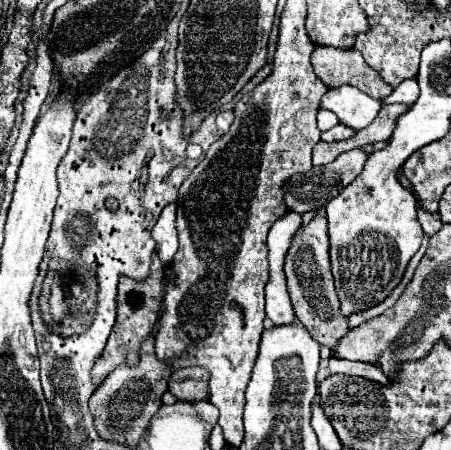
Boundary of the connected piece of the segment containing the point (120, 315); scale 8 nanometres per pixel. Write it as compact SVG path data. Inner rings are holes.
M157 253L151 255L151 271L145 279L137 281L133 277L121 277L119 287L117 287L117 319L113 325L113 331L109 335L109 341L101 353L101 357L95 361L91 369L91 379L95 385L99 385L113 369L119 365L137 365L139 363L139 353L141 353L141 343L151 335L153 325L159 319L159 309L163 301L163 277L165 277L165 267L161 265Z

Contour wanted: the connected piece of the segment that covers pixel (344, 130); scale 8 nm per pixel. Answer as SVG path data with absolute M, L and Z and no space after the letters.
M335 125L335 127L331 127L329 131L325 131L325 133L321 133L321 139L323 141L327 141L327 143L333 143L333 141L341 141L341 139L347 139L347 137L351 137L355 131L353 129L349 129L347 125Z

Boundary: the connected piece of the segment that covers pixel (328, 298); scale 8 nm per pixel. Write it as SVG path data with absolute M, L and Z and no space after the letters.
M315 213L313 221L303 223L299 231L293 235L291 247L285 255L285 275L287 275L287 289L291 295L297 319L321 345L327 345L333 349L337 341L349 331L349 325L339 311L339 301L333 287L325 215Z

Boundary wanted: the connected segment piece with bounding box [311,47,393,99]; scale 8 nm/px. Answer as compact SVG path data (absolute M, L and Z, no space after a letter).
M315 47L311 57L315 75L327 85L353 85L363 93L381 99L393 91L379 73L375 73L357 49L335 49L335 47Z

